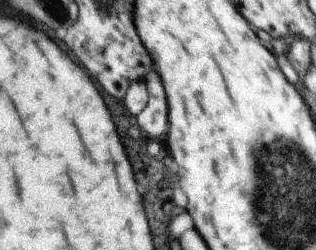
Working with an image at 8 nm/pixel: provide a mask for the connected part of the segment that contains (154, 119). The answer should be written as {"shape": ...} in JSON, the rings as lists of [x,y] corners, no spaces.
{"shape":[[[152,72],[148,74],[146,84],[149,91],[149,104],[138,116],[138,124],[152,138],[162,138],[162,134],[168,132],[168,116],[166,116],[168,106],[162,90],[162,80],[156,72]]]}

